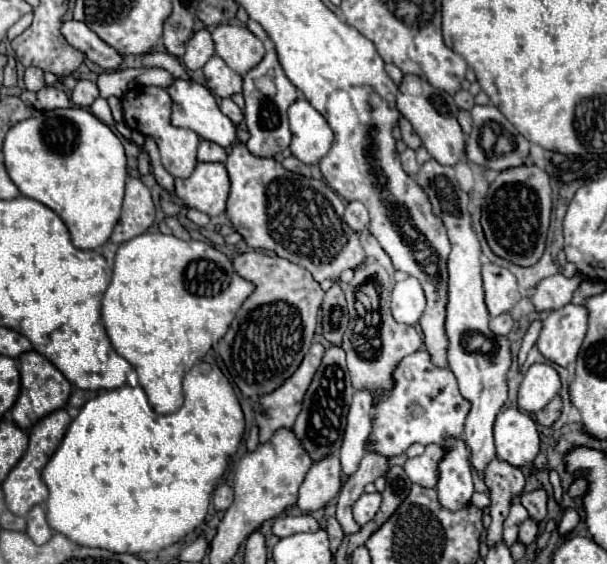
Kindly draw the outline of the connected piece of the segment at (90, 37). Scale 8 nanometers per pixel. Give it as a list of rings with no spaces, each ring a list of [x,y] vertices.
[[[64,21],[62,23],[62,35],[64,39],[76,47],[78,51],[86,53],[86,57],[90,61],[94,61],[96,65],[100,65],[106,71],[116,69],[122,63],[122,57],[116,49],[112,49],[110,45],[106,45],[92,29],[88,29],[86,23],[82,21]]]

